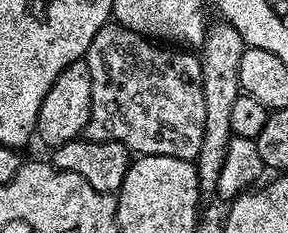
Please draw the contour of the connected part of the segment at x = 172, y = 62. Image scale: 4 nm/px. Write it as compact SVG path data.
M113 21L105 23L100 33L92 37L92 45L88 45L84 60L88 65L88 73L92 73L92 113L88 117L85 138L116 141L138 157L163 155L197 160L200 145L204 143L202 60L189 50L175 49L170 45L157 47L154 42L153 38Z

